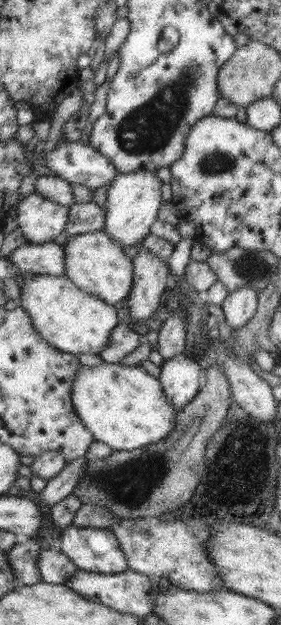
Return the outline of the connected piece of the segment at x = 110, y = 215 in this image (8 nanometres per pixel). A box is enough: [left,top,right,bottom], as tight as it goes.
[103,170,163,246]

